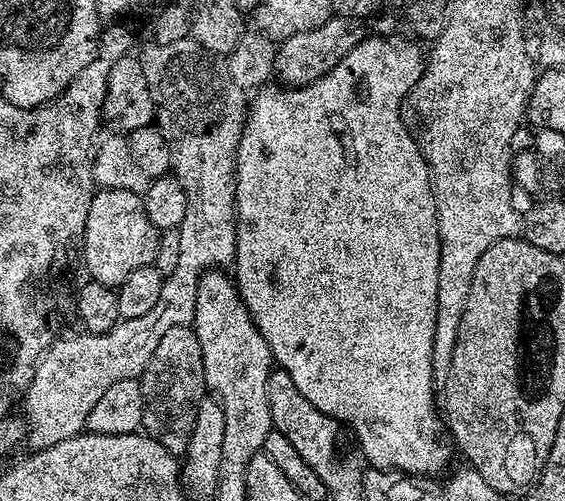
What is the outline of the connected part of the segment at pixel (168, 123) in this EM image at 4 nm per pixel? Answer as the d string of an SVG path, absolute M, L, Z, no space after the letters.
M193 38L167 44L147 44L147 48L140 52L140 59L144 66L144 78L148 78L148 90L152 94L154 120L170 147L170 167L173 175L177 176L184 186L184 194L188 198L184 222L177 228L180 234L180 262L173 274L163 279L160 299L156 306L152 306L152 310L148 310L148 314L143 314L140 318L121 319L118 325L104 334L81 334L82 336L70 336L67 340L55 339L46 349L34 367L34 377L24 392L24 419L28 429L28 444L31 444L29 447L34 450L56 446L56 442L64 442L64 438L77 436L87 427L92 406L96 406L96 402L104 398L104 393L107 392L108 386L112 386L112 382L141 377L165 332L172 330L172 326L193 325L198 279L202 277L203 272L215 266L229 265L234 254L234 175L240 138L246 125L247 93L240 86L236 86L236 82L232 82L232 74L228 70L226 60L214 52L204 50L204 46L200 46Z

